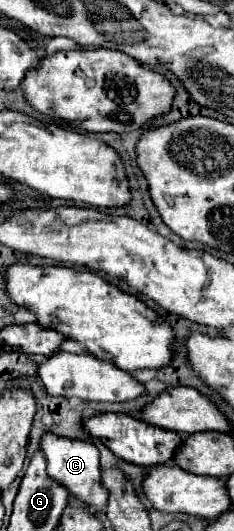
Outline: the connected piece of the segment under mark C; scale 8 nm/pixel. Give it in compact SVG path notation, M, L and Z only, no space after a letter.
M44 434L40 444L46 460L48 460L48 476L68 488L68 492L82 502L88 508L102 510L108 502L108 490L100 484L100 460L98 460L98 448L88 442L76 442L76 440L64 440L54 434Z

